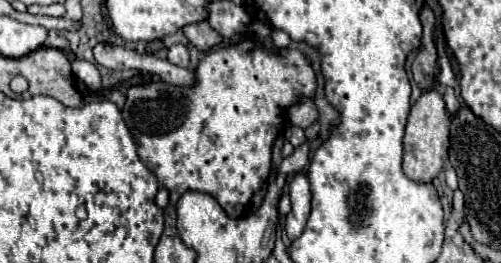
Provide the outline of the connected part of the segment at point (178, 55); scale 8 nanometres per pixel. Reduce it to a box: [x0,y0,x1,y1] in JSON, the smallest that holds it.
[168,45,190,67]

